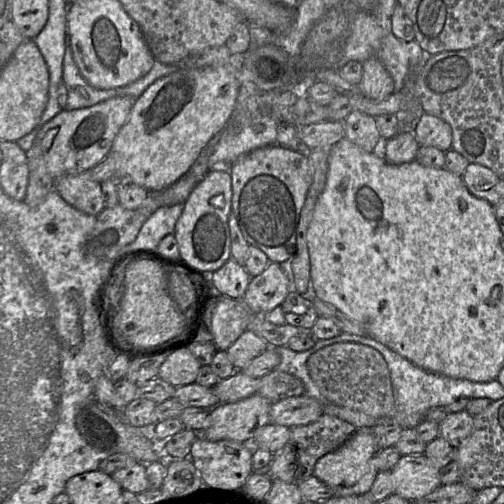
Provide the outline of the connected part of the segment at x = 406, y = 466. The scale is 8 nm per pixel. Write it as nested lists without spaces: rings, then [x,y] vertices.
[[[401,456],[392,468],[394,494],[408,500],[420,499],[441,485],[440,469],[426,456]]]

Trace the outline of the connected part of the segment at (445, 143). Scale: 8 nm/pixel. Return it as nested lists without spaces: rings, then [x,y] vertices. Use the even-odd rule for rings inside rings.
[[[424,113],[414,134],[420,147],[435,147],[445,153],[452,149],[452,128],[436,116]]]

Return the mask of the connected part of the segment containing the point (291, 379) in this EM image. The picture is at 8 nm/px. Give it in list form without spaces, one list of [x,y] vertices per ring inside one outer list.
[[[274,369],[267,375],[259,378],[257,393],[271,402],[301,396],[305,392],[303,382],[292,374]]]

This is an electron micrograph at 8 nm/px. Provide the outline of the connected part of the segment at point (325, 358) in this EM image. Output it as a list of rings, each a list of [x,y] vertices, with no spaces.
[[[354,342],[335,343],[311,355],[307,360],[307,369],[328,401],[375,418],[394,415],[395,398],[388,365],[374,348]]]

